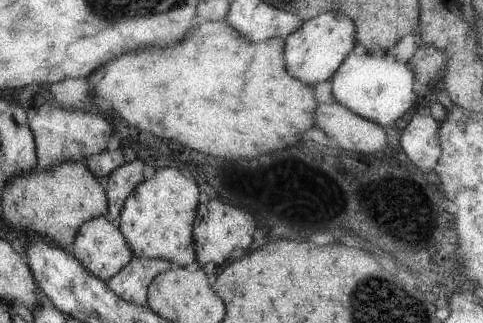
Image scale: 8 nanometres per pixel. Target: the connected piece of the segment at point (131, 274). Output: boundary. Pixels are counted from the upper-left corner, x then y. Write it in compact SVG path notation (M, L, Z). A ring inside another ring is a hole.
M132 256L123 268L119 269L106 285L125 302L146 306L148 284L154 276L171 268L171 263L165 259L142 259Z

